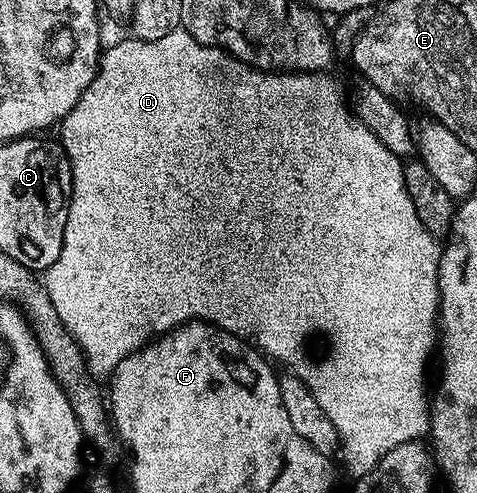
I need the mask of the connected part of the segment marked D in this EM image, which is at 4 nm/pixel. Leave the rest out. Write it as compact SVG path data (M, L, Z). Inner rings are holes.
M179 26L167 37L159 37L159 41L145 43L141 39L126 37L118 43L113 43L104 48L100 60L91 82L81 91L81 96L75 105L65 114L64 119L59 124L61 130L60 150L69 158L69 171L73 174L73 188L70 186L67 191L67 219L63 229L63 247L59 249L59 255L55 261L43 272L43 282L47 297L51 297L51 305L55 305L55 313L59 313L59 321L73 334L73 339L81 347L82 354L85 355L85 364L89 374L94 380L101 381L106 377L112 376L114 369L128 355L135 355L146 343L152 343L158 337L165 335L168 331L173 331L180 327L182 323L191 323L197 320L203 323L212 323L213 326L230 331L232 335L240 335L246 340L252 341L270 360L278 359L281 363L286 363L290 367L292 374L301 379L311 389L315 401L319 401L319 409L331 417L331 425L341 438L340 448L345 451L345 457L349 461L349 467L354 471L354 476L360 477L370 474L395 449L404 443L416 443L424 440L431 431L431 406L429 399L425 396L425 370L429 367L429 358L434 358L435 348L439 343L439 308L441 305L440 289L440 265L442 262L443 247L439 242L438 236L430 233L419 221L419 213L415 213L415 205L411 201L409 185L405 181L405 169L402 160L375 133L365 124L364 119L358 117L345 104L345 99L341 96L341 91L329 80L330 76L325 73L266 73L256 70L247 63L242 63L240 59L234 59L228 51L220 47L208 47L202 43L197 43L191 33L187 33L184 27Z

